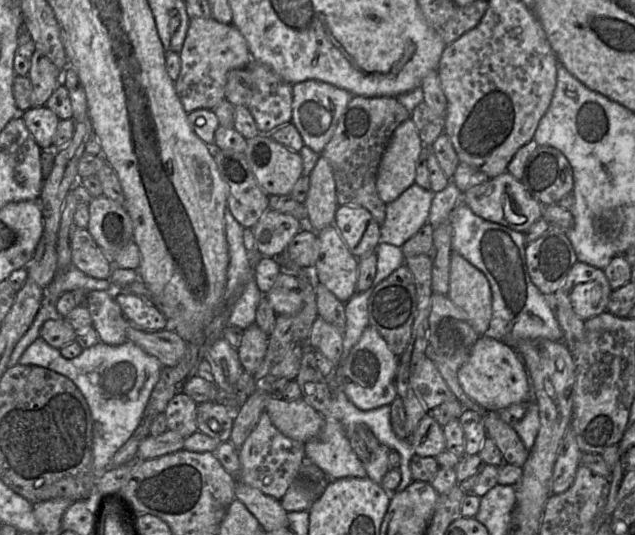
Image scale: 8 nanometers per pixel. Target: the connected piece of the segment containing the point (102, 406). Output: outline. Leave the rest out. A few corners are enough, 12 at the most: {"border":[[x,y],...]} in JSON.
{"border":[[38,337],[19,358],[69,378],[93,421],[97,478],[138,427],[162,364],[131,341],[73,359]]}

